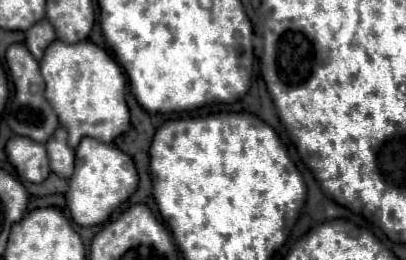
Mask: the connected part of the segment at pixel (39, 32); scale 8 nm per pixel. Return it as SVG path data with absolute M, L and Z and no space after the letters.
M41 20L41 22L37 22L37 26L33 26L33 28L29 28L29 32L27 32L27 48L29 48L29 52L37 58L37 60L41 60L43 58L43 54L45 54L45 48L51 44L55 40L55 30L53 30L53 26L47 22L47 20Z

